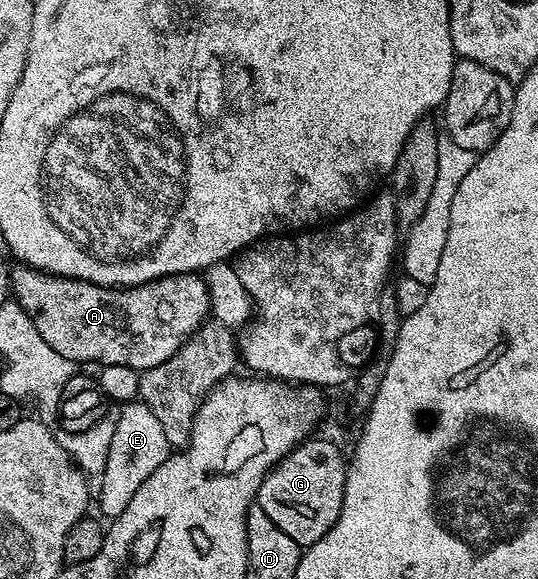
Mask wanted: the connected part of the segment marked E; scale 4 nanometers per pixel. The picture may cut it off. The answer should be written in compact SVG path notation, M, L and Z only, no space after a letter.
M139 399L126 402L120 406L121 414L112 422L115 436L111 439L111 451L107 451L107 467L103 471L103 479L99 482L101 489L101 513L105 519L123 515L127 511L127 503L135 496L135 491L151 479L151 475L169 458L171 446L167 435L163 435L163 427L159 419Z

